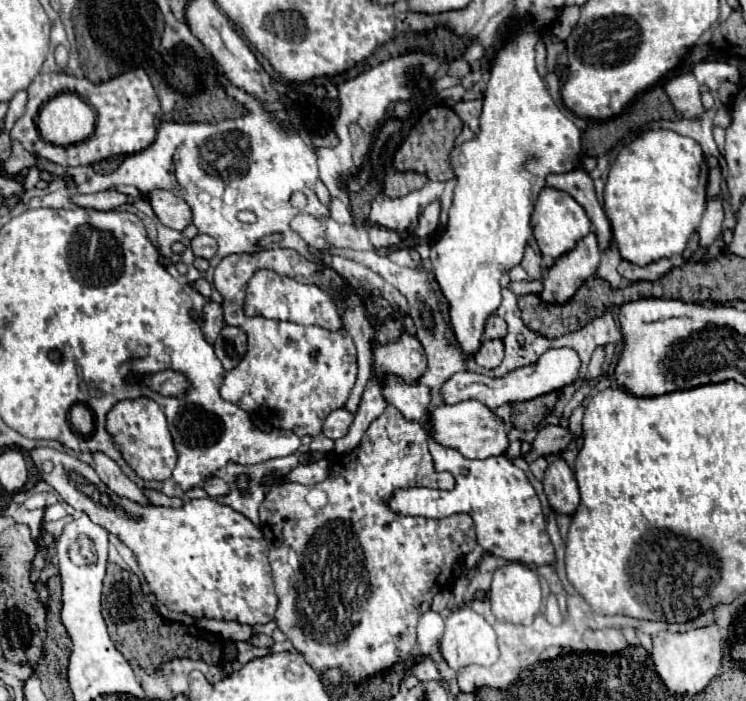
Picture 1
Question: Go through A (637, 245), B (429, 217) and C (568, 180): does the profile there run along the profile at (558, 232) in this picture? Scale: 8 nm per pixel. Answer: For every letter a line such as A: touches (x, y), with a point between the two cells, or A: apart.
A: apart
B: apart
C: touches (575, 200)

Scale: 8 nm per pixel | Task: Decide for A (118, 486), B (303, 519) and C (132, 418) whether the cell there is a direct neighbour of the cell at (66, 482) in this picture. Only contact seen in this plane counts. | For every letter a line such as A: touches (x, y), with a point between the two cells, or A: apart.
A: touches (117, 493)
B: touches (270, 569)
C: apart

